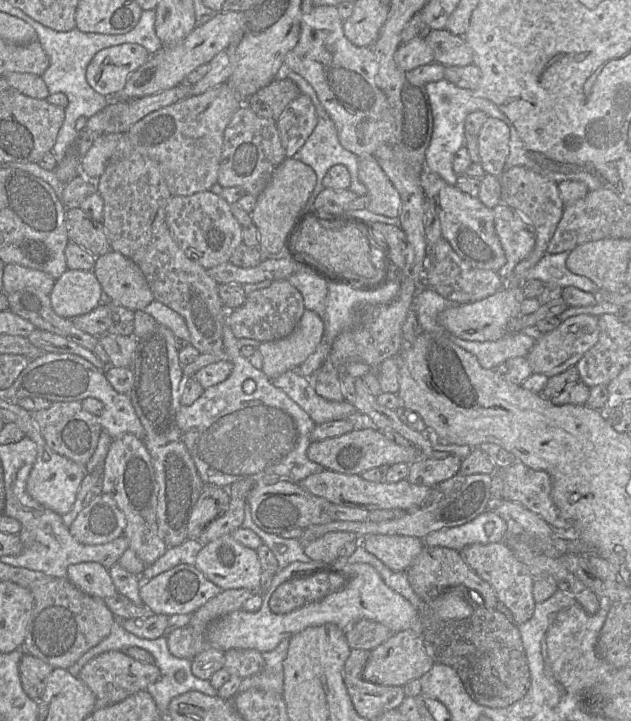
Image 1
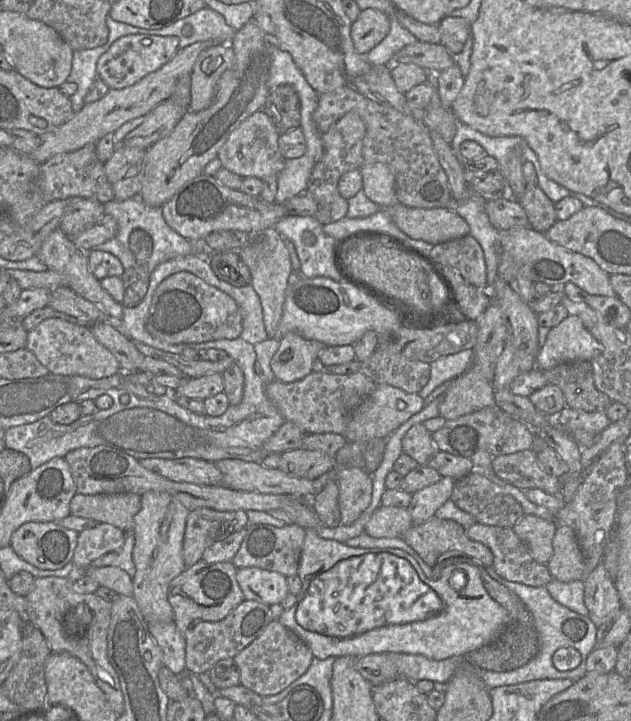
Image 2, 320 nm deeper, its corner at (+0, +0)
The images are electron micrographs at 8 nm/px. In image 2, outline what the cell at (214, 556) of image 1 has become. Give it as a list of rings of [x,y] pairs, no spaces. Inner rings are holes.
[[[256,567],[237,569],[236,579],[245,600],[266,606],[280,604],[289,594],[287,577]]]

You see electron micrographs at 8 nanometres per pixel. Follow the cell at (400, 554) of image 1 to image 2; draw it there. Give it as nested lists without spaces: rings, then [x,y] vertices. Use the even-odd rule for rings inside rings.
[[[382,505],[367,520],[364,533],[374,538],[403,537],[413,525],[408,508]]]

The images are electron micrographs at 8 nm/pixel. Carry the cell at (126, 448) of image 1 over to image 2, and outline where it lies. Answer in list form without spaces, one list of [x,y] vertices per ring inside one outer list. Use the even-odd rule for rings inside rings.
[[[149,491],[141,496],[141,508],[134,517],[132,534],[135,544],[132,559],[135,576],[132,578],[133,598],[148,622],[173,622],[173,609],[168,601],[168,590],[174,578],[186,566],[183,560],[183,538],[189,510],[173,496]]]

